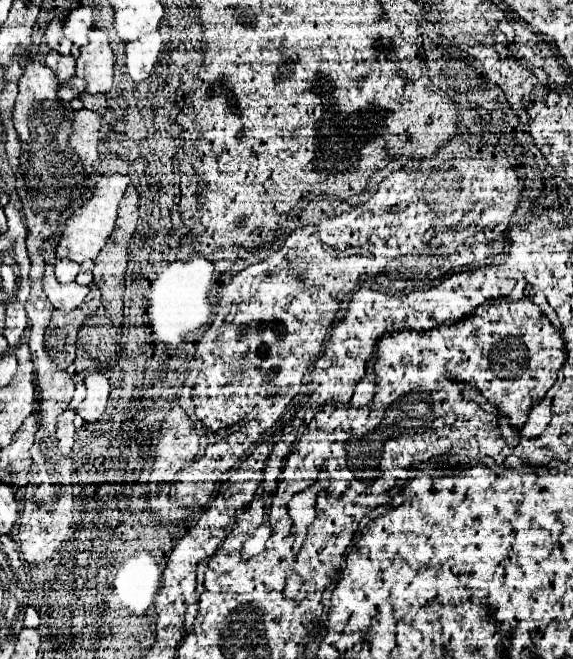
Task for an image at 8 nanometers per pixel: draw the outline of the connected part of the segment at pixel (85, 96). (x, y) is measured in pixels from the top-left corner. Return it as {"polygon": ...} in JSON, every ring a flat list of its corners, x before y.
{"polygon":[[84,91,84,93,80,95,80,101,82,101,84,109,90,109,90,111,94,111,94,113,100,113,100,115,102,115,102,113,106,111,106,97,104,97,102,93,92,95,92,93]]}

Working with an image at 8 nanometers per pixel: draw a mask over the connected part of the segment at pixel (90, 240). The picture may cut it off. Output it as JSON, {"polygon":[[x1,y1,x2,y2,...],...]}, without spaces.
{"polygon":[[110,173,110,175,98,177,98,181,94,183,94,191,90,191,92,193,90,199,80,209,76,209,64,223,64,231,56,247,56,255,60,259,72,259,76,263,82,263,84,259,94,259,100,253,100,249,104,247,106,239,114,229,116,209,128,183,130,183,130,177,122,173]]}

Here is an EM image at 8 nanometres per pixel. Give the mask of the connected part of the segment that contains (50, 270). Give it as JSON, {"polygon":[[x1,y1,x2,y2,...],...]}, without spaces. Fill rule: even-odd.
{"polygon":[[46,265,44,267,44,281,42,281,42,287,44,287,44,293,48,297,48,301,60,309,60,311,72,311,76,309,84,297,90,293,90,287,84,287,84,285,78,285,78,283,58,283,56,277,54,277,54,267,52,265]]}

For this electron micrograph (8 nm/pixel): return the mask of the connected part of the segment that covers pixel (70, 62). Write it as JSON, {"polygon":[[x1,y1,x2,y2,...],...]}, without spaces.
{"polygon":[[50,51,50,53,46,55,44,63,46,63,54,73,56,73,56,77,58,77,58,81,60,81,60,83,66,83,68,79,72,79,72,77,74,77,76,59,74,59,72,55,64,57,64,55,56,53,56,51]]}

